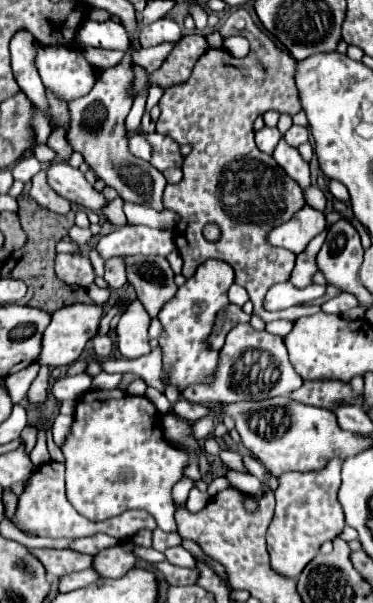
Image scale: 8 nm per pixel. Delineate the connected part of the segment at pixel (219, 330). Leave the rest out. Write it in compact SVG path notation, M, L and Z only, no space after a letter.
M227 305L227 309L223 309L217 319L215 319L215 327L213 327L213 333L211 333L211 347L213 349L221 349L225 345L225 337L227 333L237 325L237 323L249 323L249 315L243 313L241 307L237 305Z

